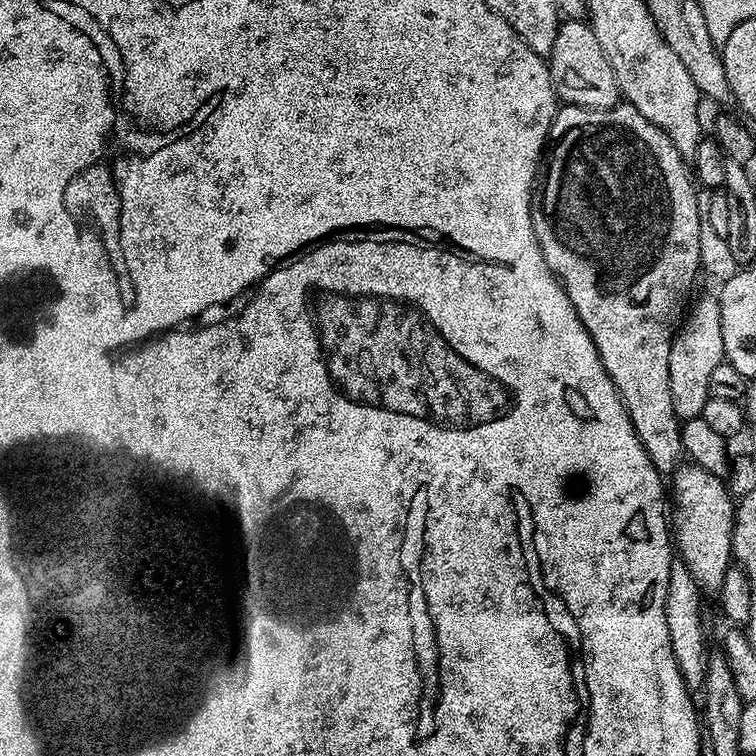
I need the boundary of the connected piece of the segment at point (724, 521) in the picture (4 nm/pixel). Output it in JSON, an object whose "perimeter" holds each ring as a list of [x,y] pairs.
{"perimeter":[[[691,462],[681,463],[670,476],[670,500],[676,503],[674,548],[679,559],[688,567],[696,585],[705,593],[719,593],[722,578],[726,578],[726,570],[734,564],[732,531],[736,521],[737,501],[734,496],[732,500],[731,494],[729,485],[721,477]]]}

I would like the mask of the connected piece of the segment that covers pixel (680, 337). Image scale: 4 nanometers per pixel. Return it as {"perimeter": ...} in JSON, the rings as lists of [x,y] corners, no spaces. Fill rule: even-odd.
{"perimeter":[[[719,299],[700,300],[695,304],[696,301],[685,315],[670,350],[670,394],[674,402],[674,414],[681,421],[700,415],[709,397],[710,374],[719,364],[725,363]]]}

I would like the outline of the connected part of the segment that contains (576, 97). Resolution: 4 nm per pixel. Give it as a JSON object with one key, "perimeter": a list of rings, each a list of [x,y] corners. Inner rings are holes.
{"perimeter":[[[565,19],[554,38],[552,52],[546,59],[552,75],[552,85],[556,87],[557,97],[564,104],[573,104],[579,108],[612,108],[621,103],[620,87],[614,78],[614,70],[610,66],[606,54],[602,54],[602,42],[598,42],[598,38],[594,38],[591,24],[584,20]]]}

